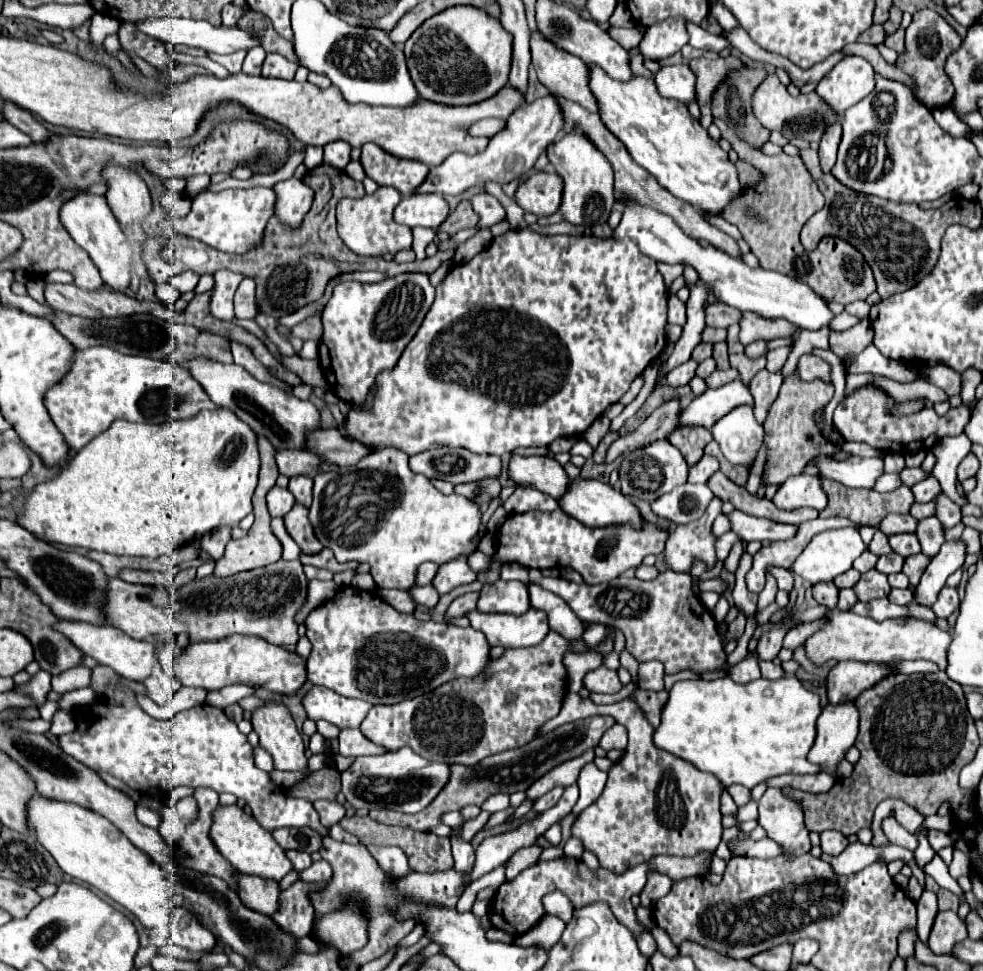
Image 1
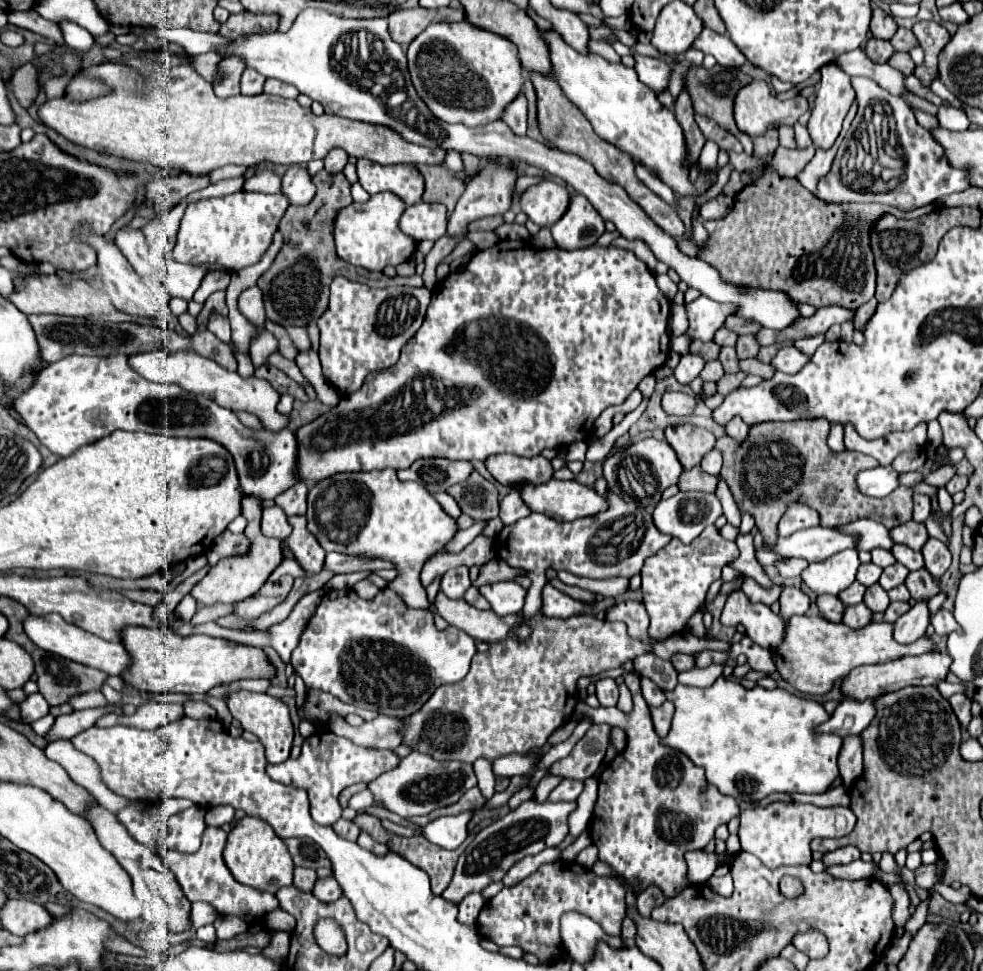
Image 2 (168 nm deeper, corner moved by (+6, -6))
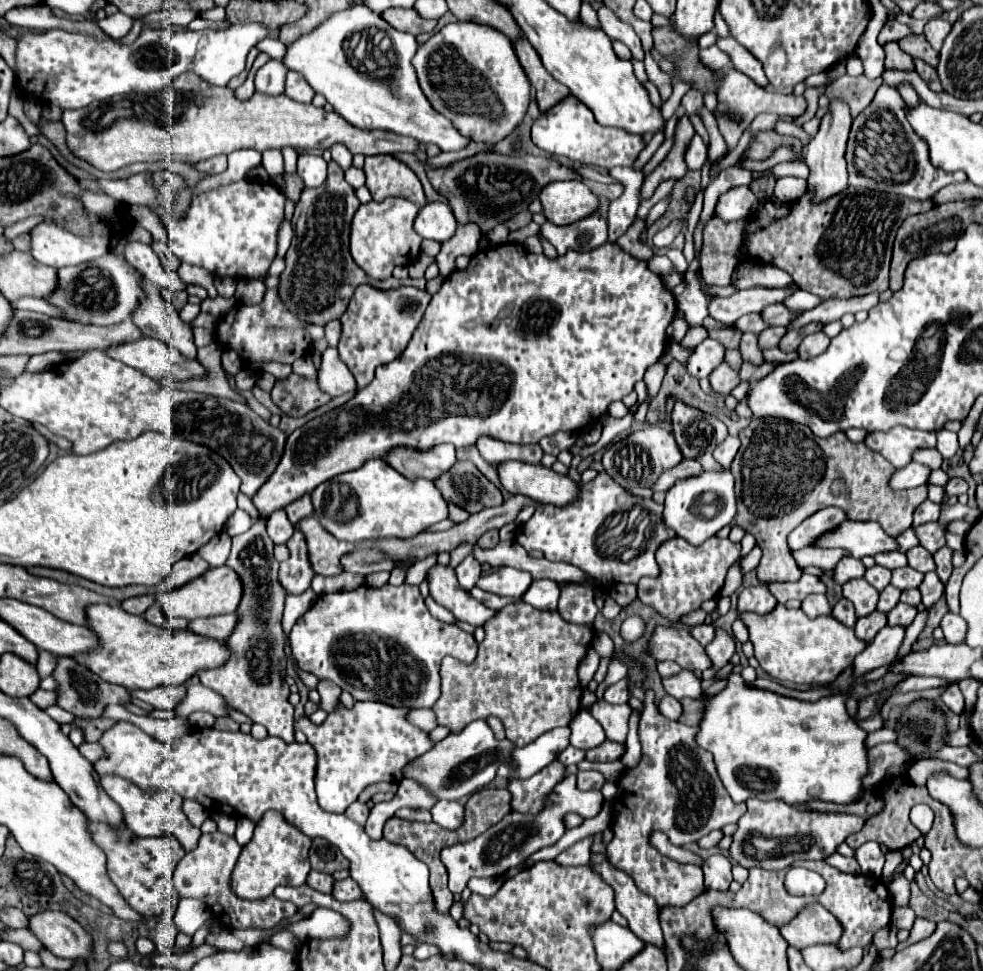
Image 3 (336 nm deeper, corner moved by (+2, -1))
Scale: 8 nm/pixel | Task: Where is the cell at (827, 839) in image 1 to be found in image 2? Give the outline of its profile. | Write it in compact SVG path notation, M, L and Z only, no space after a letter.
M846 846L846 848L838 848L834 852L828 852L824 856L824 864L832 866L832 864L850 864L854 860L860 858L860 850L856 846Z

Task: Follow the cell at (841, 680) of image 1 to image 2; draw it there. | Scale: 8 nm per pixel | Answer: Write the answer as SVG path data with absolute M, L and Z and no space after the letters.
M926 652L920 656L902 656L884 664L872 664L872 666L858 666L854 668L842 682L842 692L848 698L878 698L882 694L906 688L906 686L936 686L938 682L946 680L950 672L952 656L946 652Z

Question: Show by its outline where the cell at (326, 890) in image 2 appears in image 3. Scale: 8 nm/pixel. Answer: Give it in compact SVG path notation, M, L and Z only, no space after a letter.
M342 879L342 881L336 881L334 883L334 889L332 889L332 895L338 899L338 901L354 901L354 899L362 899L362 891L360 887L356 885L354 879Z

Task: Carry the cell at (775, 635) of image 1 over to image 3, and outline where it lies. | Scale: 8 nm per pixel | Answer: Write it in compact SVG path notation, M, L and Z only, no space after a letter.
M762 585L762 587L746 587L738 597L738 613L766 615L776 605L778 605L778 601L772 597L772 593L766 589L766 585Z

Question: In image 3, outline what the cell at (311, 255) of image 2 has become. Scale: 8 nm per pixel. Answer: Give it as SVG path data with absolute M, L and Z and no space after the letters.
M334 161L328 163L328 177L326 177L324 185L320 185L316 189L304 189L300 195L300 201L296 203L296 211L294 211L294 215L298 215L298 221L294 217L296 239L292 239L292 245L284 257L286 269L280 275L278 297L292 313L298 313L298 317L302 317L302 321L308 321L312 325L326 325L330 319L338 319L342 315L340 307L348 305L348 299L352 297L354 287L360 283L368 283L368 285L374 285L378 289L400 287L400 279L396 279L396 277L388 277L386 281L370 283L372 277L366 277L366 273L362 273L362 269L358 269L358 265L350 257L350 251L348 251L350 221L352 221L352 215L356 213L358 205L360 205L360 201L354 193L354 187L346 183L344 171Z

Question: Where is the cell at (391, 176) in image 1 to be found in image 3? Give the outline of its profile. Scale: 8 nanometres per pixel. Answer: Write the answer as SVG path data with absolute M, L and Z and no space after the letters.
M370 155L364 163L366 187L374 201L386 197L404 197L416 205L426 205L424 189L416 173L392 155Z

